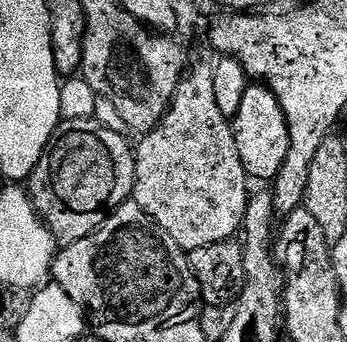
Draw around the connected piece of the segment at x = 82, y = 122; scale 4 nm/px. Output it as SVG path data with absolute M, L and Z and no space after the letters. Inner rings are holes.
M94 117L64 118L56 126L51 140L43 146L43 156L36 161L25 183L35 212L52 236L78 237L95 230L103 223L108 208L132 194L135 156L132 144L122 138L120 132L99 123Z

